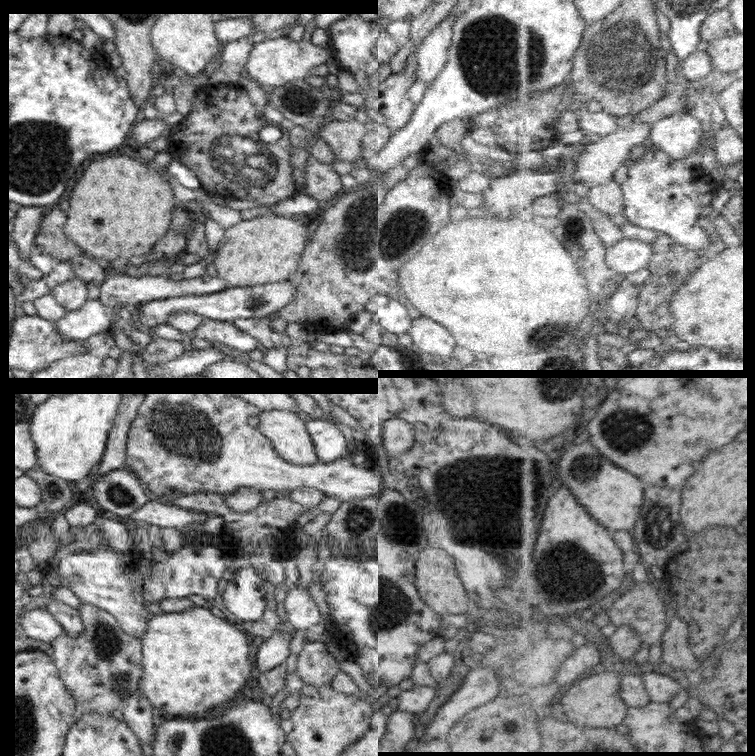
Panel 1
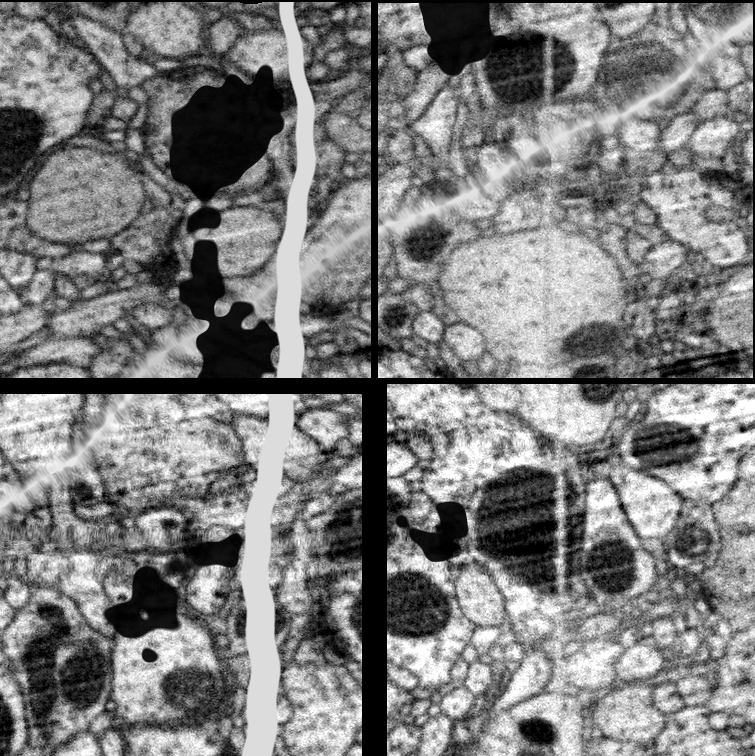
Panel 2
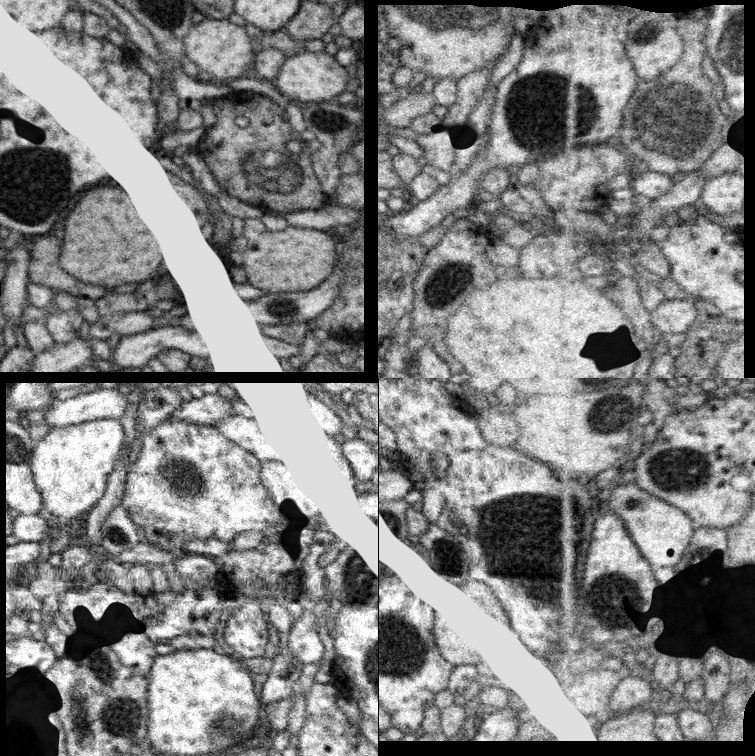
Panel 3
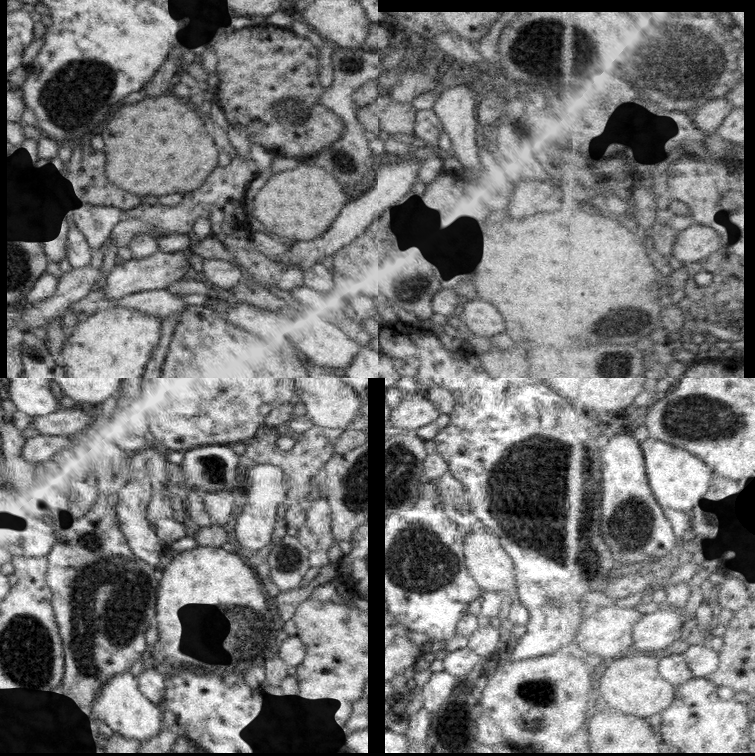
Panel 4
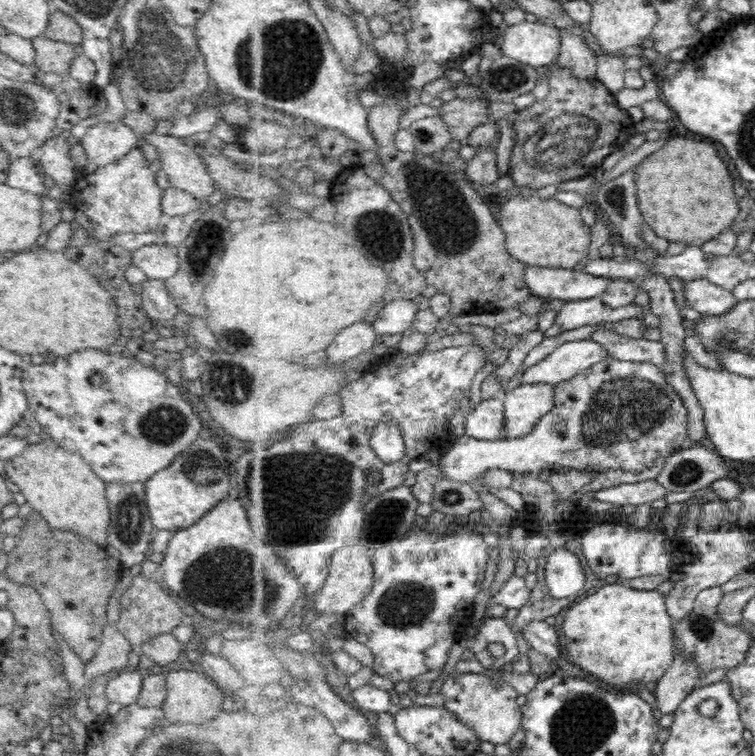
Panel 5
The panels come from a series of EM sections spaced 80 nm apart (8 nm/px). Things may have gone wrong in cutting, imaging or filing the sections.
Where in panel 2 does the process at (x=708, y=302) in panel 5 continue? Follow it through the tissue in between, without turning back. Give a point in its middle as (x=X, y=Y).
(x=9, y=331)

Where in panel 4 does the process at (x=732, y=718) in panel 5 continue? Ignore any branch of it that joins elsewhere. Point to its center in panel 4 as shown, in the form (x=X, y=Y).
(x=119, y=704)

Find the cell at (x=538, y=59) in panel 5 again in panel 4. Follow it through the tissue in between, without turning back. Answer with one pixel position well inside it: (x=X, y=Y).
(x=339, y=18)

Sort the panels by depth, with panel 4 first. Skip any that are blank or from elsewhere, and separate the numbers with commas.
4, 2, 3, 1, 5

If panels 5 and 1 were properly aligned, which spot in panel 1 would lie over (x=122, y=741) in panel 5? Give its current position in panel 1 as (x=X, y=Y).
(x=662, y=741)

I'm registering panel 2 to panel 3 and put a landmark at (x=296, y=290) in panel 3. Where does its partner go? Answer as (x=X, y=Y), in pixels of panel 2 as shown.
(x=236, y=273)

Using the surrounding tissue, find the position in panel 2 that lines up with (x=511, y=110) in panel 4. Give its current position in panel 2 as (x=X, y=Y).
(x=493, y=125)

